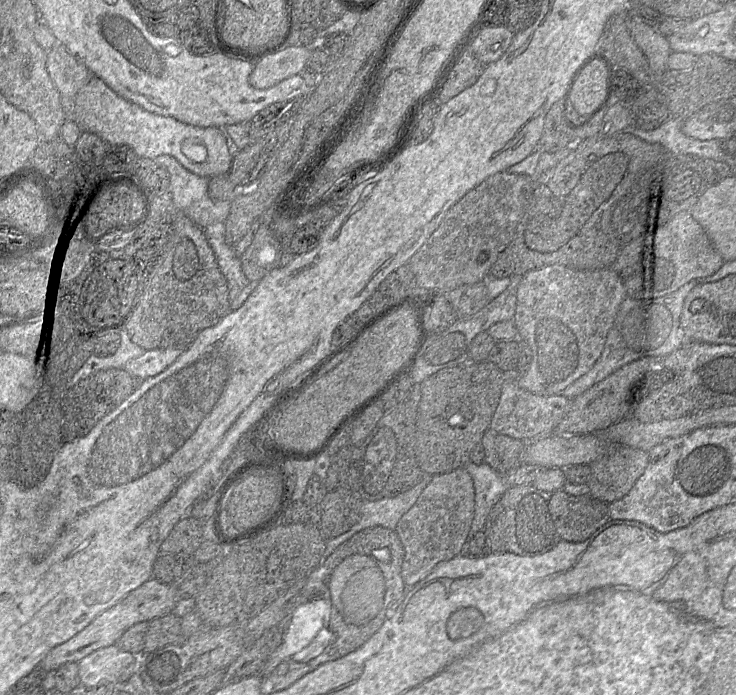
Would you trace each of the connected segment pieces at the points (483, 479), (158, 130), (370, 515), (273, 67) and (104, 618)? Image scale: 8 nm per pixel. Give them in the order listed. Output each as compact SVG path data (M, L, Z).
M468 463L464 466L471 475L475 489L475 512L471 524L471 535L484 528L494 505L509 488L505 477L488 464Z
M96 76L76 94L72 118L67 120L76 122L82 131L98 135L109 147L125 147L140 158L170 155L188 171L206 178L226 174L235 153L234 144L229 137L226 139L223 128L192 126L149 112L117 94Z
M425 474L418 485L395 497L378 501L363 500L360 520L349 531L326 540L324 559L330 556L340 544L366 528L382 526L395 530L401 517L411 509L433 477L433 475Z
M288 46L279 52L266 56L257 63L249 76L249 84L256 89L267 89L291 76L301 74L305 80L305 91L313 89L320 78L306 69L311 48Z
M151 578L127 594L117 604L98 615L90 624L69 640L50 650L39 666L45 672L49 672L56 671L60 666L69 662L78 663L92 652L116 644L120 637L133 625L140 622L150 622L171 613L177 600L173 586Z

